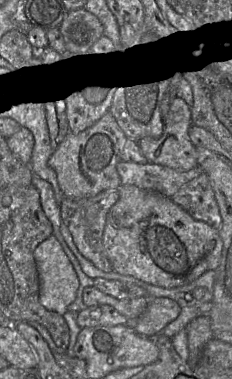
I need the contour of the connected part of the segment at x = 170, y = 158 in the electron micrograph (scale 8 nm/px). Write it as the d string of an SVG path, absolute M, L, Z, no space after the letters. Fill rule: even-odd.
M178 94L169 106L162 135L142 138L138 146L150 163L177 171L191 170L198 166L196 147L189 138L191 125L191 106L185 94Z

